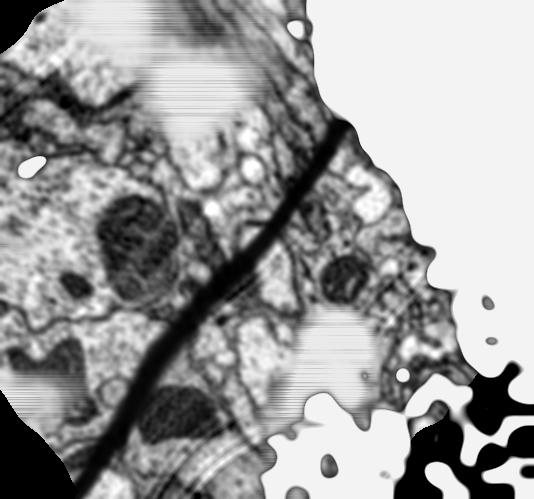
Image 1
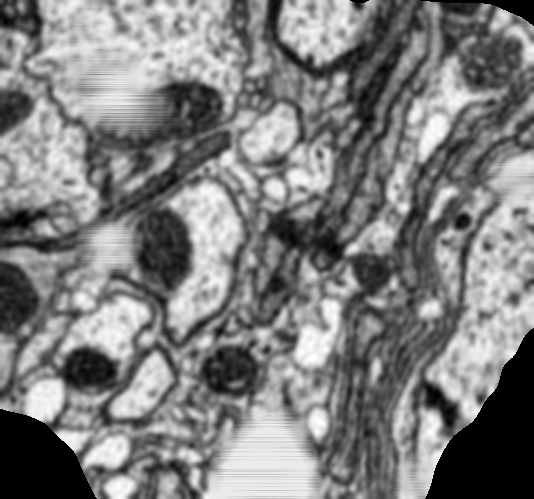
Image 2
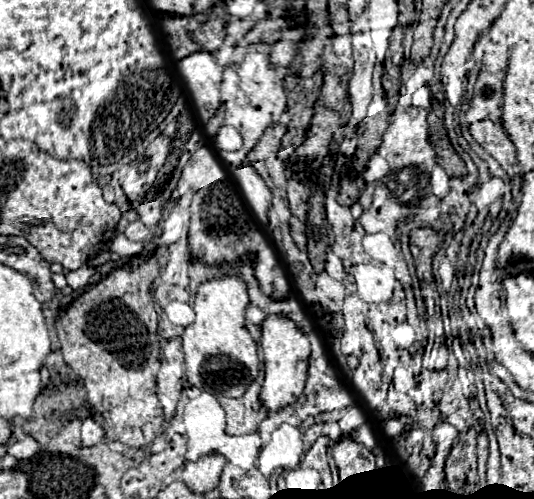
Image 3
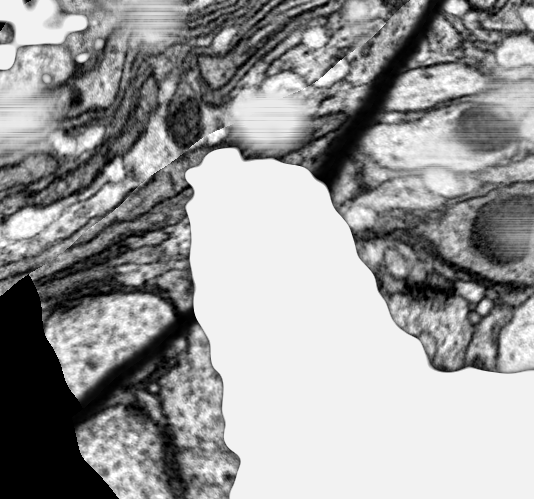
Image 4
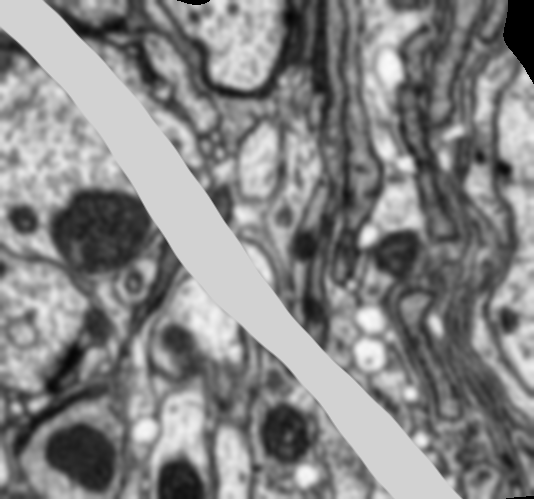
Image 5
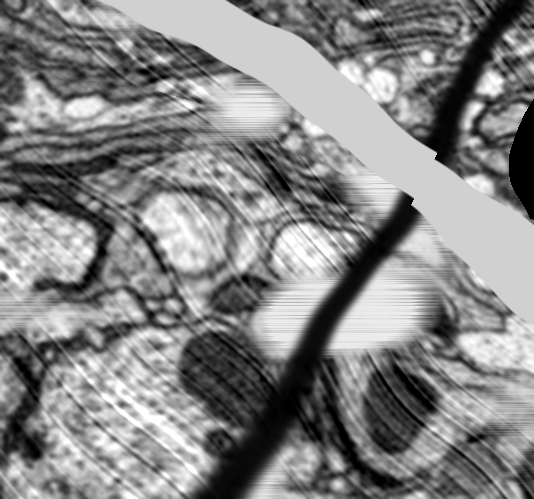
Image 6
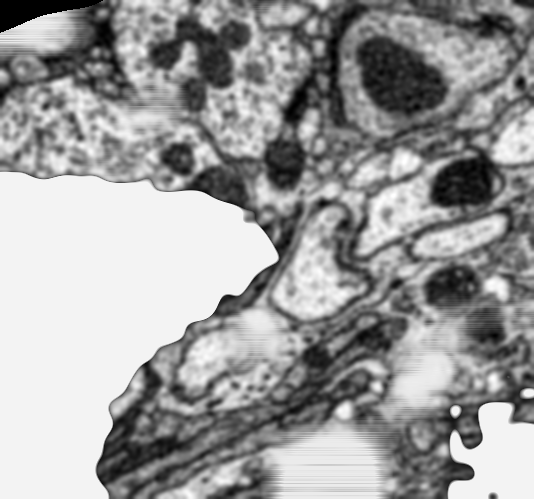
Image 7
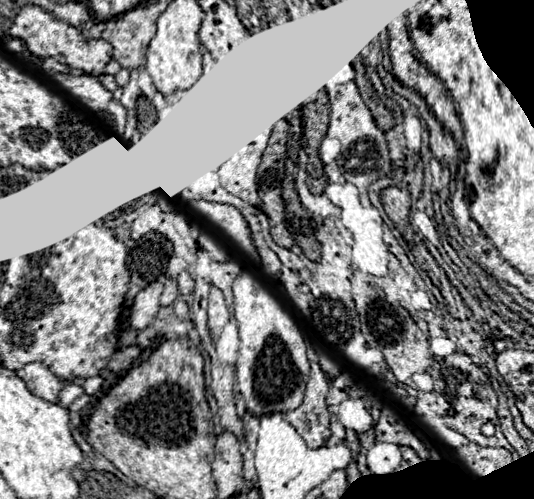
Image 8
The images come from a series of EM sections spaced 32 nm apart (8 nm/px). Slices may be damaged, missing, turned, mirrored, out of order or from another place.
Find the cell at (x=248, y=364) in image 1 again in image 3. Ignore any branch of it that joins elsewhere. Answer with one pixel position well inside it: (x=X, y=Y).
(x=219, y=352)

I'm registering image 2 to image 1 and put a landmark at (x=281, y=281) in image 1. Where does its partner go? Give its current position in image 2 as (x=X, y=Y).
(x=194, y=313)

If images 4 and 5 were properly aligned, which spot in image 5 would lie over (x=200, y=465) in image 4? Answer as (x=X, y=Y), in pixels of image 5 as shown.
(x=15, y=74)

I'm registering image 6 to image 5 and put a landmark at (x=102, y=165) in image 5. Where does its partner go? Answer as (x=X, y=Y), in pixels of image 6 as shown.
(x=151, y=363)

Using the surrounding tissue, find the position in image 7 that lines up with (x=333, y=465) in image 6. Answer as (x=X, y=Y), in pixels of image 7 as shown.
(x=314, y=46)

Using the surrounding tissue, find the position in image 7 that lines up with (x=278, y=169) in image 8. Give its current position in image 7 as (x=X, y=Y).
(x=315, y=369)

